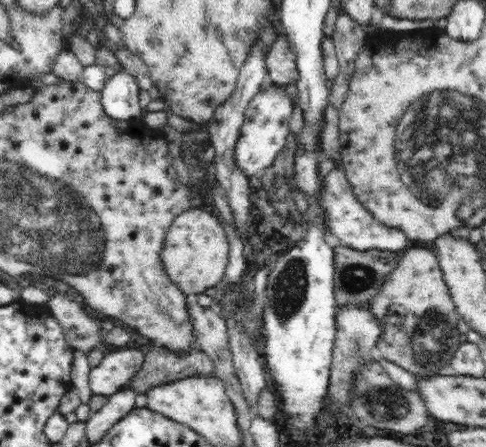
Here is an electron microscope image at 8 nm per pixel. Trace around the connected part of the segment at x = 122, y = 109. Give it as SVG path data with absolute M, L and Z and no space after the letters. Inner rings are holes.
M123 67L117 69L118 72L100 90L102 107L112 119L138 118L142 114L142 107L138 104L140 88L133 75Z

